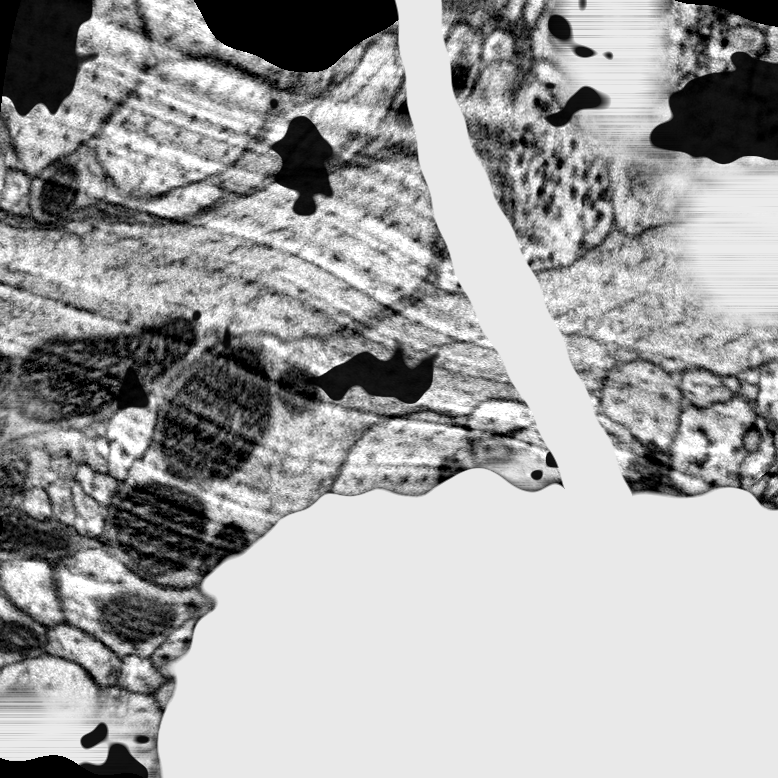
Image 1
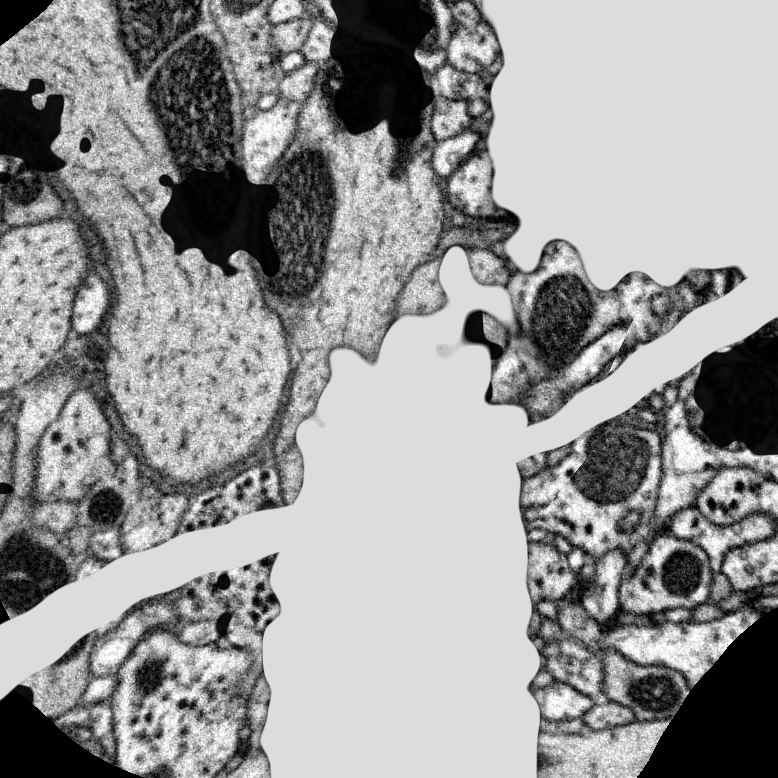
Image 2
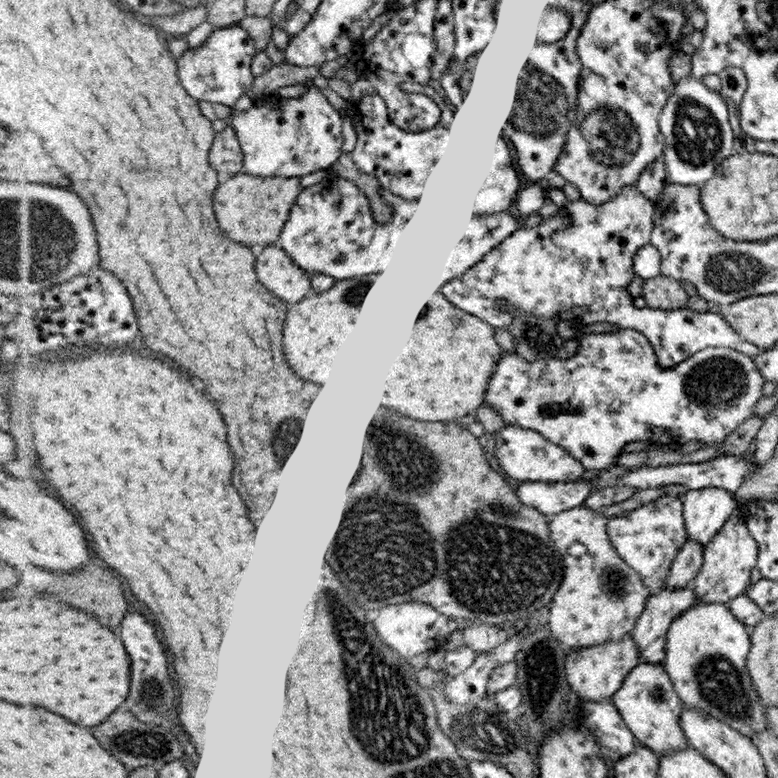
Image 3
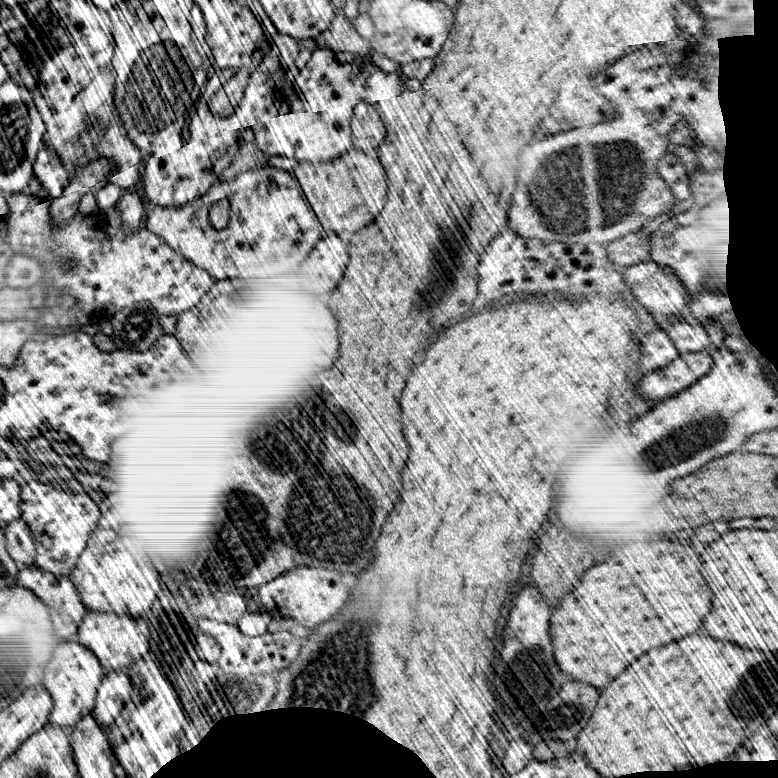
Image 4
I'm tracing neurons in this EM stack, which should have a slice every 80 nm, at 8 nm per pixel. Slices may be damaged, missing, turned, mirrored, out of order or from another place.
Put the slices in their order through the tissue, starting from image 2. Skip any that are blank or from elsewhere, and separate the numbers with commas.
2, 1, 3, 4

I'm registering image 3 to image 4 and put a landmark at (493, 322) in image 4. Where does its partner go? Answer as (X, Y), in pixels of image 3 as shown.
(124, 358)

